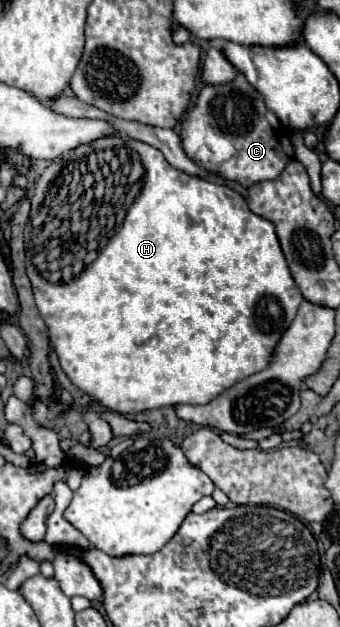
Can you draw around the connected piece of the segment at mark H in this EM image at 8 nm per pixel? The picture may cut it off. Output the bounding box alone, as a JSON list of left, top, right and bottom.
[24,139,304,415]

